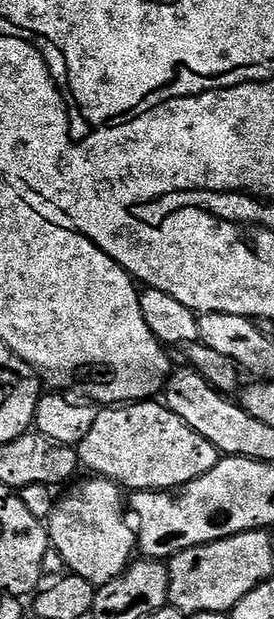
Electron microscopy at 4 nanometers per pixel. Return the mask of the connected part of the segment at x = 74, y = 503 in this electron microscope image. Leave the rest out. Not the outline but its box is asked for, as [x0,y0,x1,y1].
[48,478,137,588]

